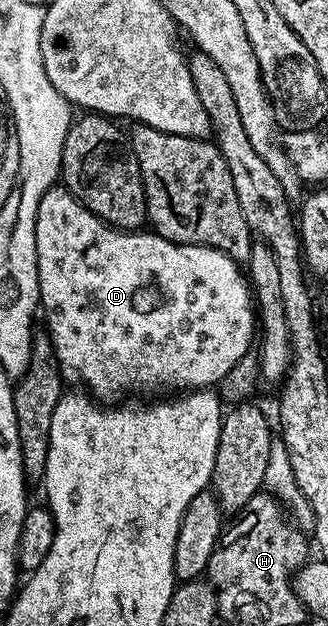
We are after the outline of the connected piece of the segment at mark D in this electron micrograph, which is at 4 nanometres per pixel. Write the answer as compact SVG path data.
M50 186L39 202L35 222L35 250L37 251L37 277L39 278L40 311L45 312L47 335L53 343L53 357L61 371L62 381L82 380L88 395L101 402L113 402L124 392L157 392L160 388L173 390L209 390L221 380L244 356L250 355L249 343L255 340L255 297L242 265L223 254L218 248L202 244L176 244L152 230L122 230L103 222L83 202L79 202L64 186Z

